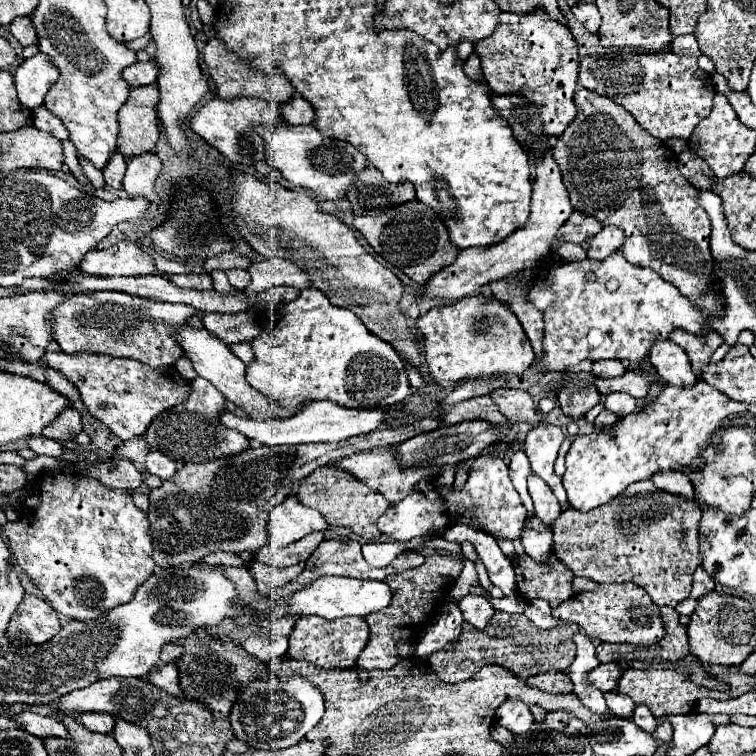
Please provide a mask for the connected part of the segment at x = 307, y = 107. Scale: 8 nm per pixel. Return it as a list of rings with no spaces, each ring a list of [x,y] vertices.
[[[296,95],[288,101],[288,105],[272,105],[288,125],[314,125],[314,109],[312,105]]]

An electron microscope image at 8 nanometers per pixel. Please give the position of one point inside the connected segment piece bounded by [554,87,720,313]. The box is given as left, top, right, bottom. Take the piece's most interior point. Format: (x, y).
(614, 170)

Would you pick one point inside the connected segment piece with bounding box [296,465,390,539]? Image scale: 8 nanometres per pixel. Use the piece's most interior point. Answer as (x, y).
(344, 501)

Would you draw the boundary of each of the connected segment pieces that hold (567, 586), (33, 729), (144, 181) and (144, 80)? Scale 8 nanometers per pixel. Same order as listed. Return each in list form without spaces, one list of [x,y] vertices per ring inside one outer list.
[[[512,553],[508,559],[516,571],[518,595],[522,599],[544,599],[552,607],[558,607],[572,595],[574,575],[552,553],[546,563],[536,563],[526,553]]]
[[[20,713],[10,717],[16,727],[36,735],[36,737],[68,737],[66,727],[56,717],[42,717],[38,713]]]
[[[144,153],[144,155],[128,159],[128,169],[122,181],[122,191],[128,197],[144,195],[150,201],[156,201],[158,197],[154,191],[154,181],[160,169],[162,169],[162,163],[154,153]]]
[[[154,61],[134,63],[134,65],[128,65],[122,71],[122,79],[126,79],[130,87],[152,85],[152,83],[156,83],[156,77],[158,77],[158,67],[156,67]]]

